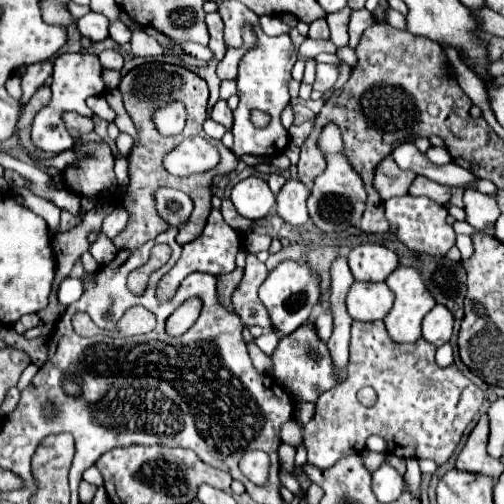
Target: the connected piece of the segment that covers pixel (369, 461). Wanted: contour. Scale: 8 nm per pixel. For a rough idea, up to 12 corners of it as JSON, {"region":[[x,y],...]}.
{"region":[[365,449],[363,465],[373,473],[387,463],[387,453]]}

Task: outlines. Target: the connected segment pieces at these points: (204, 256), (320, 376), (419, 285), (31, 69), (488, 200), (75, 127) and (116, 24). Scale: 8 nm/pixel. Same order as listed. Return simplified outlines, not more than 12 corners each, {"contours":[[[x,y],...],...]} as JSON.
{"contours":[[[211,209],[205,231],[161,279],[171,297],[189,273],[231,273],[241,235]],[[313,325],[281,337],[273,377],[295,403],[335,385]],[[397,267],[385,281],[395,303],[385,325],[397,343],[421,337],[437,305],[417,267]],[[53,61],[29,65],[21,77],[21,105],[45,83]],[[474,190],[463,194],[467,223],[477,231],[501,212],[495,199]],[[65,113],[75,139],[93,131],[93,121],[77,113]],[[121,21],[111,23],[109,35],[115,43],[131,41],[131,31]]]}

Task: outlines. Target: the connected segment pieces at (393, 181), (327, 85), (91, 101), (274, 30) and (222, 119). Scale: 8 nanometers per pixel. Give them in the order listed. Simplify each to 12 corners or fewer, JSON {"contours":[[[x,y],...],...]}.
{"contours":[[[391,157],[379,163],[373,183],[383,199],[407,195],[417,173]],[[317,63],[315,91],[329,91],[337,81],[337,67]],[[89,97],[87,105],[105,121],[115,119],[115,111],[105,97]],[[261,17],[267,35],[289,33],[291,27],[279,17]],[[219,99],[211,111],[211,119],[231,129],[233,113],[227,101]]]}

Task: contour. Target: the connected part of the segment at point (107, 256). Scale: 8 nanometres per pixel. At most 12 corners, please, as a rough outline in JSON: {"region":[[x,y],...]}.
{"region":[[101,233],[89,252],[99,266],[115,258],[118,250]]}

